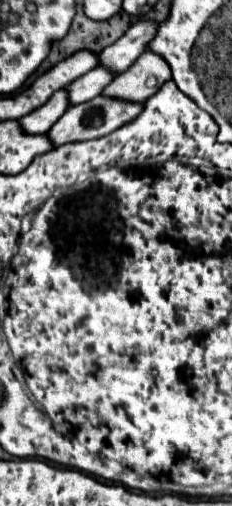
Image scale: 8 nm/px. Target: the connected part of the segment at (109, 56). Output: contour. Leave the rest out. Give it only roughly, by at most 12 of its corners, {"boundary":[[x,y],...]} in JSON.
{"boundary":[[139,20],[113,46],[101,50],[99,66],[123,74],[157,32]]}

